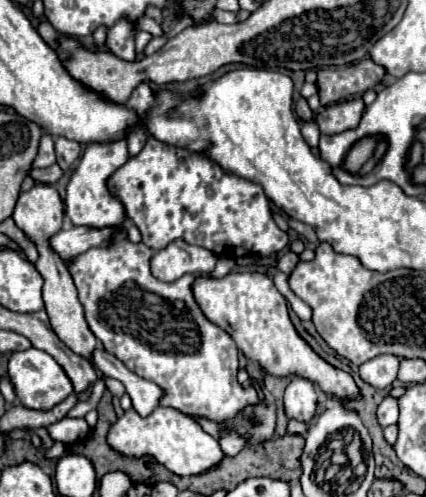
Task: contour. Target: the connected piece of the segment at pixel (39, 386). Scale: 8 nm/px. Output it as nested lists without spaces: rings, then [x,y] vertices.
[[[35,347],[27,351],[17,351],[9,357],[9,379],[15,387],[17,401],[29,409],[51,409],[61,403],[69,393],[73,393],[73,385],[63,367],[51,355]]]

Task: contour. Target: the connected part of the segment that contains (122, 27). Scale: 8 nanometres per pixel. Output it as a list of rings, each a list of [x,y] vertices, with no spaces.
[[[121,19],[107,31],[107,49],[123,61],[135,61],[135,27],[131,21]]]

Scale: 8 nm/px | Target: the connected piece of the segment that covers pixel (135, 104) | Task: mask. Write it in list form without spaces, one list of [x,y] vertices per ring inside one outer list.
[[[139,83],[139,85],[135,87],[135,91],[131,93],[127,105],[133,107],[137,113],[143,115],[143,113],[145,113],[147,109],[151,109],[151,105],[153,105],[153,93],[151,93],[151,87],[149,87],[147,83]]]

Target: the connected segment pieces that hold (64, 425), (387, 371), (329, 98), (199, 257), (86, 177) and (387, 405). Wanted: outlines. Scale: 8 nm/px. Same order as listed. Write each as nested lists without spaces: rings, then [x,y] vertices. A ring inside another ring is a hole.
[[[61,419],[59,423],[53,423],[47,427],[47,433],[53,441],[61,441],[61,443],[75,443],[79,439],[83,439],[89,433],[89,425],[85,419]]]
[[[377,355],[359,367],[359,375],[365,383],[377,389],[385,389],[397,379],[397,369],[399,369],[399,357]]]
[[[361,59],[359,63],[351,63],[345,67],[319,69],[317,89],[321,107],[329,107],[331,103],[341,103],[349,97],[363,95],[367,89],[379,85],[385,73],[387,71],[373,59]]]
[[[177,239],[151,257],[151,275],[159,281],[171,283],[187,273],[213,271],[215,263],[217,257],[211,251]]]
[[[119,139],[115,143],[91,143],[87,145],[81,161],[77,163],[65,195],[65,215],[71,219],[73,225],[85,225],[91,229],[105,229],[105,227],[117,227],[123,229],[127,225],[127,215],[123,211],[123,205],[113,197],[109,191],[107,179],[127,163],[127,141]]]
[[[387,395],[387,397],[381,401],[381,405],[379,405],[379,409],[377,409],[377,419],[379,419],[379,425],[381,425],[381,427],[387,427],[387,425],[397,423],[397,419],[399,419],[399,403],[397,403],[395,397]]]

